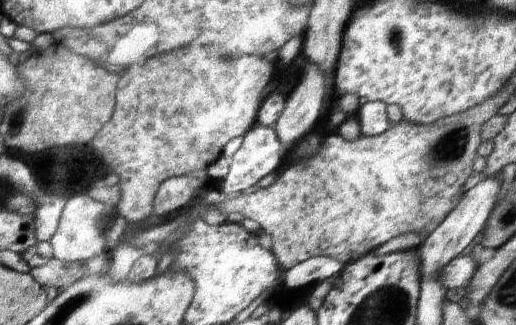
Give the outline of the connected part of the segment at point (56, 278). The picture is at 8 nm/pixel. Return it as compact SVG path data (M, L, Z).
M105 255L87 259L86 263L66 263L66 261L54 257L50 260L50 263L46 263L42 267L33 268L30 275L44 287L53 286L58 290L63 290L84 276L90 277L105 270L106 264Z

